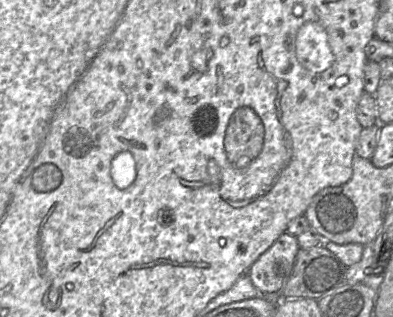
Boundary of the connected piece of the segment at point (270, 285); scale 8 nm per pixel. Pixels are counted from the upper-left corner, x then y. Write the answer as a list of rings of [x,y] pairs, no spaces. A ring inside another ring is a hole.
[[[285,232],[252,264],[247,274],[259,295],[280,295],[299,249],[297,238]]]

